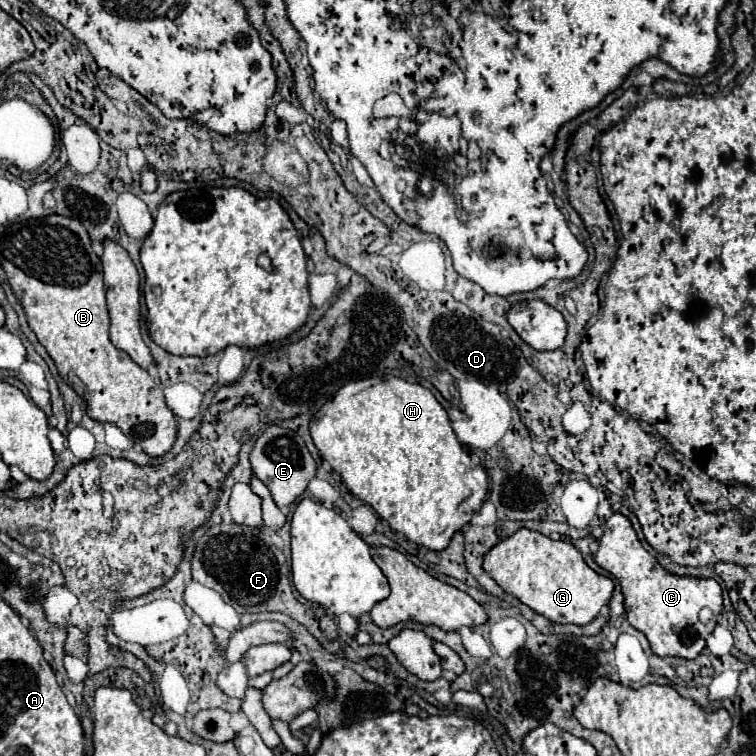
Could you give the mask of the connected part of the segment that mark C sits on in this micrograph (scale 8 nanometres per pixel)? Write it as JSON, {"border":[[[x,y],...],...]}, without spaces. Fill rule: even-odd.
{"border":[[[618,512],[606,520],[600,550],[594,560],[620,582],[628,622],[648,638],[654,654],[690,660],[702,652],[708,634],[714,630],[716,618],[722,612],[722,588],[716,580],[686,578],[664,570],[658,560],[644,550],[636,530],[632,528],[632,522]],[[702,608],[712,610],[712,618],[708,622],[700,620]]]}

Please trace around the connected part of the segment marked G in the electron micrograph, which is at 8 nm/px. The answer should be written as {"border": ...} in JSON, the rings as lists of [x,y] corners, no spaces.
{"border":[[[520,528],[510,538],[496,544],[496,548],[484,556],[484,570],[504,592],[556,624],[584,626],[592,622],[614,592],[614,582],[594,572],[570,542],[552,540],[528,528]]]}

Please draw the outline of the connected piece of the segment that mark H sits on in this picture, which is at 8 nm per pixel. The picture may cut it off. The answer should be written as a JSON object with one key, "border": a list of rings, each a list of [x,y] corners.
{"border":[[[386,376],[350,382],[326,402],[310,422],[310,434],[322,458],[342,476],[346,488],[374,508],[374,512],[390,522],[390,528],[402,532],[408,540],[430,550],[444,550],[454,532],[462,530],[482,508],[488,496],[488,474],[482,466],[472,464],[470,454],[458,442],[452,422],[434,398],[434,394],[406,380]]]}

